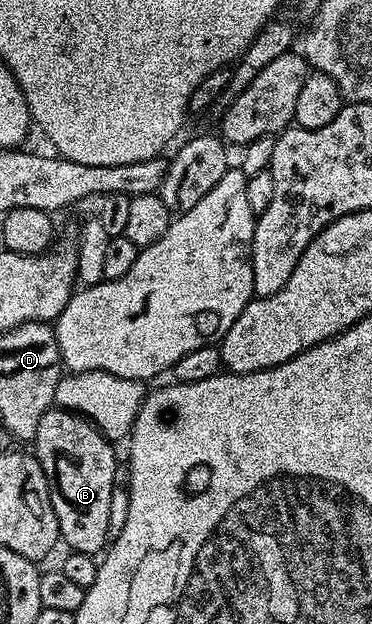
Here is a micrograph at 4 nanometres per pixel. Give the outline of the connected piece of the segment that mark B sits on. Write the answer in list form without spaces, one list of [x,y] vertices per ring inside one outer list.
[[[52,408],[48,412],[44,412],[44,416],[40,416],[40,424],[36,428],[36,436],[32,440],[32,453],[38,459],[40,468],[44,468],[44,476],[48,480],[48,488],[52,496],[52,508],[58,517],[58,532],[63,543],[67,542],[70,545],[69,549],[76,554],[93,554],[101,555],[108,546],[108,512],[112,509],[112,488],[116,484],[114,473],[118,470],[118,462],[114,459],[115,447],[110,439],[105,438],[102,433],[94,426],[94,423],[89,418],[82,417],[81,414],[76,414],[72,410],[64,410],[61,408]]]

